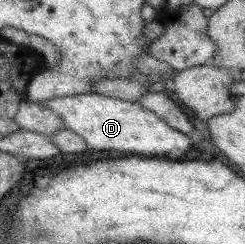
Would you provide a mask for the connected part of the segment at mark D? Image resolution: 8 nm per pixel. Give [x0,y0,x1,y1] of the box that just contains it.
[36,92,190,155]

